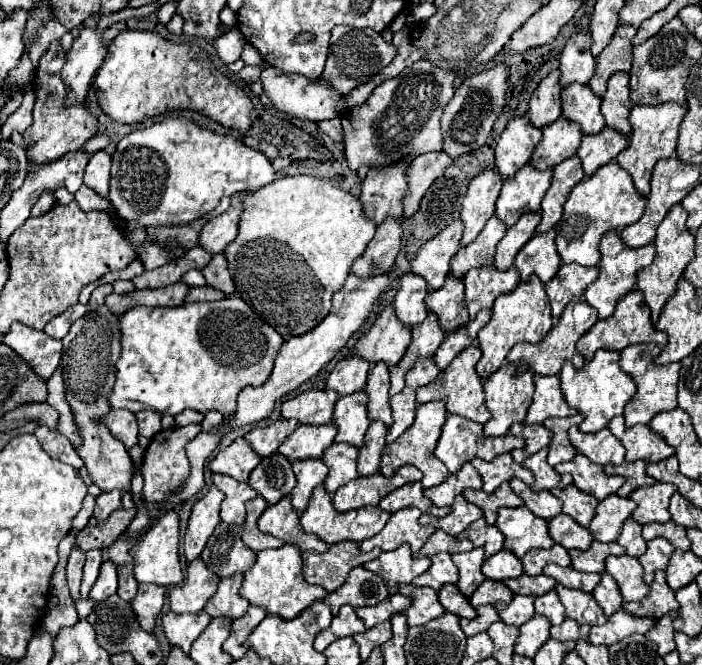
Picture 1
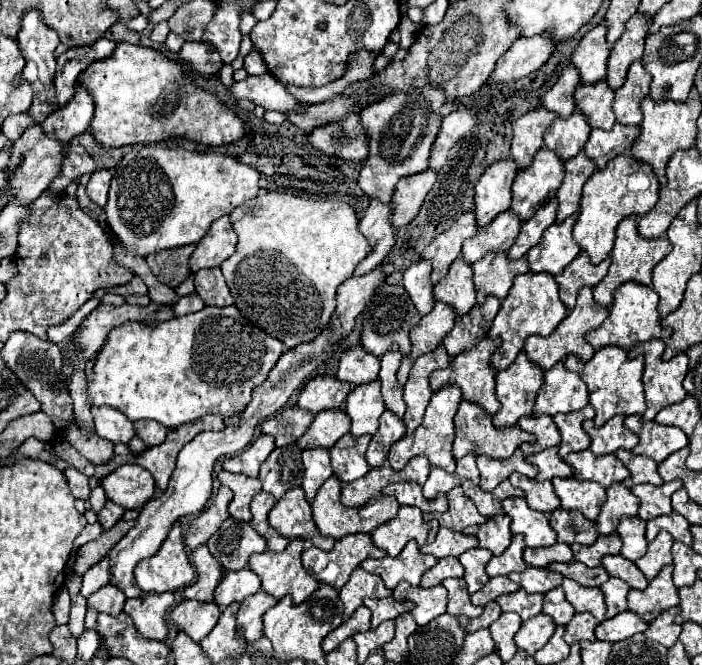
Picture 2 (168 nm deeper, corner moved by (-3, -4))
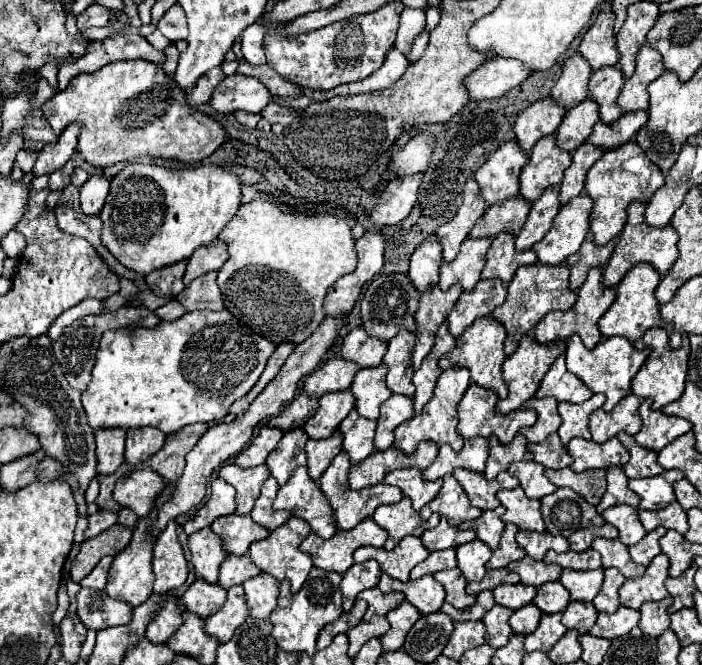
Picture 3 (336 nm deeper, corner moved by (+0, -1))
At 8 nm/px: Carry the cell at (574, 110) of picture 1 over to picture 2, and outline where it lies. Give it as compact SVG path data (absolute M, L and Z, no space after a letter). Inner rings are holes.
M604 80L590 86L580 86L574 92L576 110L588 118L588 124L592 128L610 130L614 126L616 118L612 112L612 100L614 92L608 88Z

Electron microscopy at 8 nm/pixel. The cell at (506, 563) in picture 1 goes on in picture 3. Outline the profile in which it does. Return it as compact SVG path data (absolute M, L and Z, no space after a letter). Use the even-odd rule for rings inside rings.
M513 523L505 525L505 531L501 535L499 547L493 551L491 559L485 563L487 569L499 569L499 567L507 567L511 561L519 561L525 557L525 551L521 549L521 545L515 541L515 533L517 527Z

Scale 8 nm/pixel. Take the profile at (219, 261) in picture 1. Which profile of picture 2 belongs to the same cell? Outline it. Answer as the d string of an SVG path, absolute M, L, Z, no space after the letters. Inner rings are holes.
M204 268L194 274L196 282L196 292L200 298L206 302L206 306L230 306L232 304L232 294L230 288L226 286L226 280L222 276L220 268Z

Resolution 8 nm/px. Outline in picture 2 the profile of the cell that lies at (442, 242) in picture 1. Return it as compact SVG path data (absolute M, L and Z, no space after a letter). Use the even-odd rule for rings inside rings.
M470 210L462 214L460 220L456 220L446 232L438 234L432 240L432 244L422 252L422 258L432 264L432 274L430 274L432 284L438 284L446 276L450 264L460 256L460 248L464 240L474 238L476 234L478 228L474 220L474 210Z

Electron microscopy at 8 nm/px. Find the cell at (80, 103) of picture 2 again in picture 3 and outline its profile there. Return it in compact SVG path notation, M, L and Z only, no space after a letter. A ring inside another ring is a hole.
M69 125L59 135L59 141L55 145L47 145L47 149L43 149L43 153L39 155L39 159L33 167L33 175L35 177L37 175L51 175L53 171L61 169L75 153L77 137L79 137L79 125Z

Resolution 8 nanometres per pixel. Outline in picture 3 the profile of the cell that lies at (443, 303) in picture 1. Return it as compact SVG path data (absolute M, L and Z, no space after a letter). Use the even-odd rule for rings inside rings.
M467 237L461 245L459 255L453 261L441 263L441 279L439 287L447 289L453 283L461 283L465 291L471 291L475 283L481 279L481 271L485 267L485 255L491 247L491 239Z

